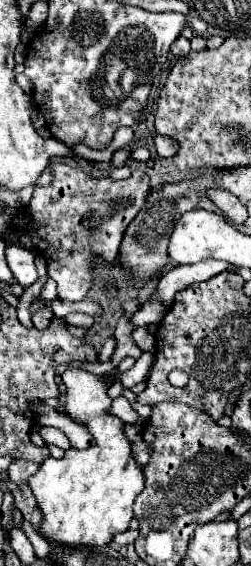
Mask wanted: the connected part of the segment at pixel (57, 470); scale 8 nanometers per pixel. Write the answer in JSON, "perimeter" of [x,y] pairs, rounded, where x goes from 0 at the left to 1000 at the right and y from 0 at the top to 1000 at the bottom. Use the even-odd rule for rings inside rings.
{"perimeter":[[[267,652],[243,670],[267,680],[267,730],[363,761],[386,786],[323,797],[275,793],[251,811],[187,807],[163,829],[116,843],[171,913],[147,938],[219,966],[410,966],[466,942],[514,935],[530,885],[570,864],[570,832],[522,807],[522,783],[490,769],[490,744],[426,730],[442,705],[426,701],[434,684],[418,670],[323,652]]]}

